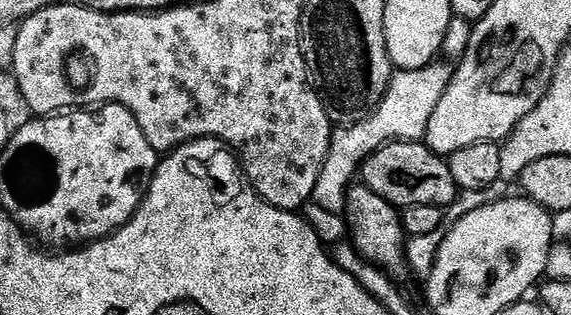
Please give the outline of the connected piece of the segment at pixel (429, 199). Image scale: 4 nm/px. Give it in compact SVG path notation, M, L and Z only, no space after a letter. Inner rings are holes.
M388 142L381 146L362 163L360 182L395 208L416 204L445 208L460 193L456 180L452 180L449 161L441 154L432 153L422 142Z

